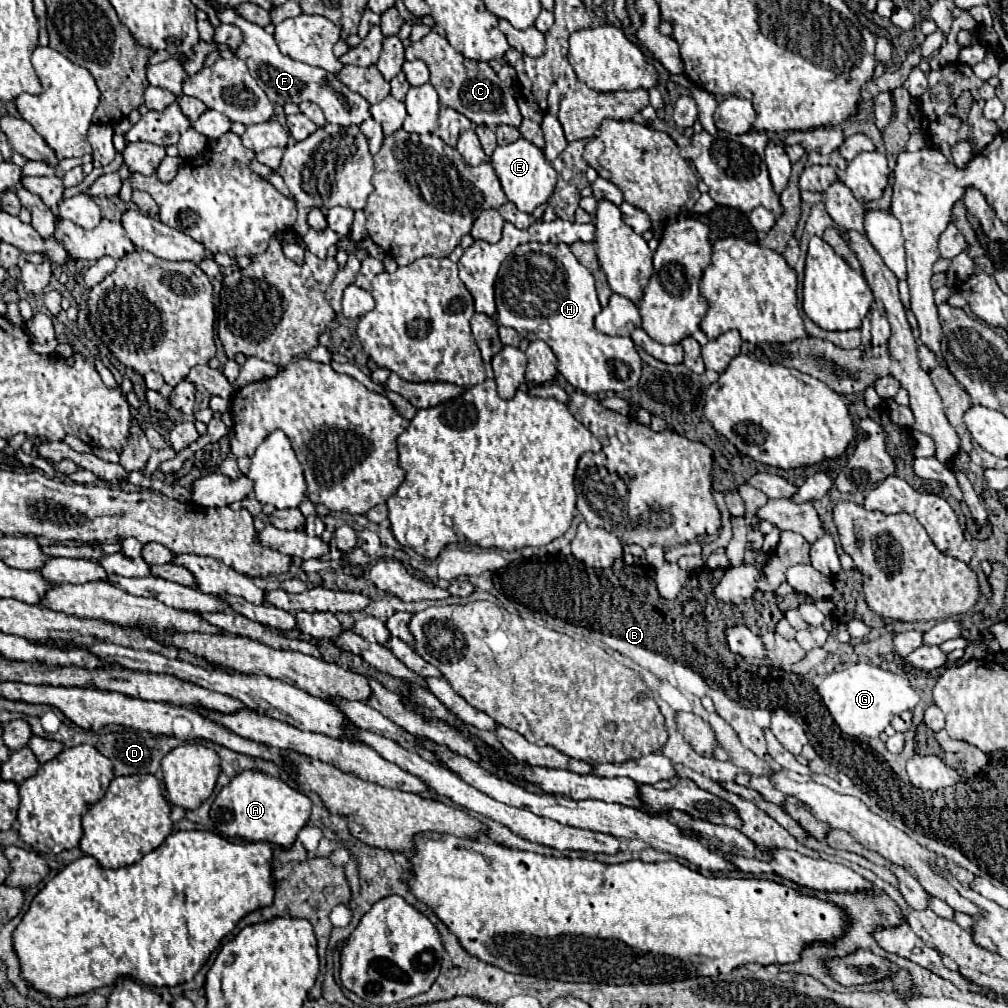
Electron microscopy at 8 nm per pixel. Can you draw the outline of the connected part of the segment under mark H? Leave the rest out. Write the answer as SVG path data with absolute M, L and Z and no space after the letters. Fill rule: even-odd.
M527 242L513 250L513 254L501 264L497 280L495 280L495 306L497 314L493 322L497 326L513 328L521 338L527 340L543 340L549 344L553 354L557 356L557 370L565 376L565 380L589 394L601 394L607 390L623 392L639 382L641 376L641 358L635 350L631 338L607 336L597 332L593 326L595 316L601 312L593 274L577 262L573 252L567 244L541 244L541 242Z

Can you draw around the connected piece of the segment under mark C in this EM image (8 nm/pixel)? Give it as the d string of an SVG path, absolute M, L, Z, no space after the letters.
M429 32L425 38L421 38L419 42L413 42L407 48L407 60L415 60L415 58L423 60L431 70L431 82L437 86L437 94L443 106L449 106L461 112L475 124L495 124L495 126L507 124L507 126L519 128L523 116L517 108L517 102L511 94L509 94L509 100L507 98L503 100L501 80L497 78L495 70L489 64L467 60L457 50L453 50L453 46L437 32Z

